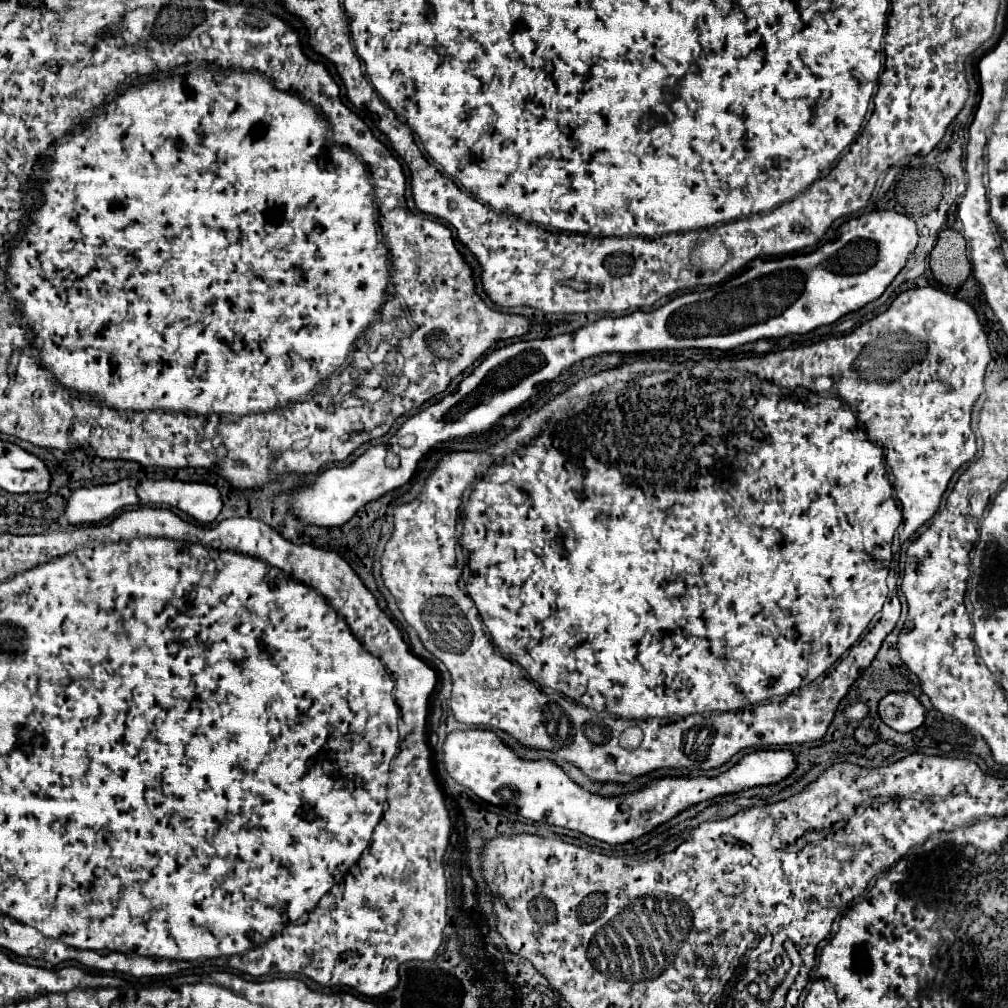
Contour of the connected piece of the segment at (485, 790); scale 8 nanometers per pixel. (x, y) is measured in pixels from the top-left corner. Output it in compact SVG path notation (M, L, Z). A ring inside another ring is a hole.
M489 730L449 732L443 744L443 762L455 782L473 790L485 802L501 806L527 820L563 826L607 844L625 844L637 840L699 802L755 786L777 784L791 776L791 772L797 768L795 756L789 750L757 750L743 756L737 766L717 778L661 778L653 780L637 794L603 798L571 782L567 774L551 760L521 760Z

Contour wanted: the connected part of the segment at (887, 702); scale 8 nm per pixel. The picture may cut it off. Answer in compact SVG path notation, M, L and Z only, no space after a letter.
M891 692L879 702L881 720L897 732L913 732L925 722L921 702L907 692Z

